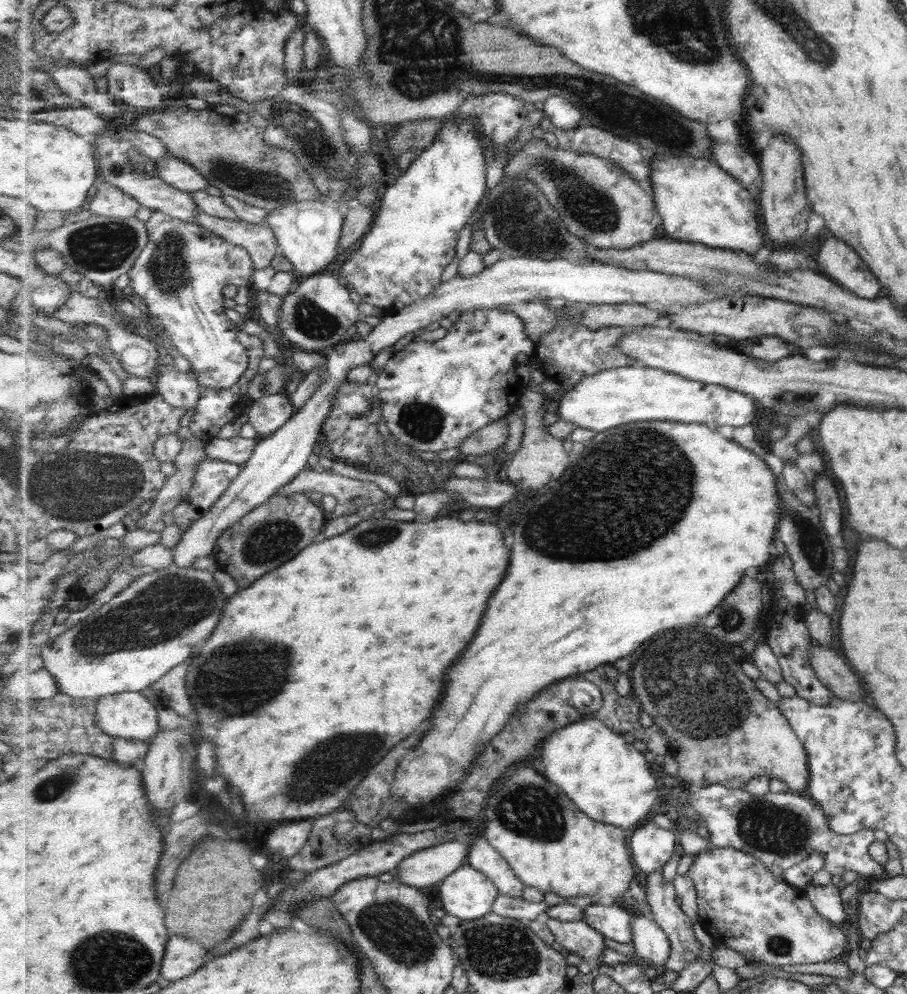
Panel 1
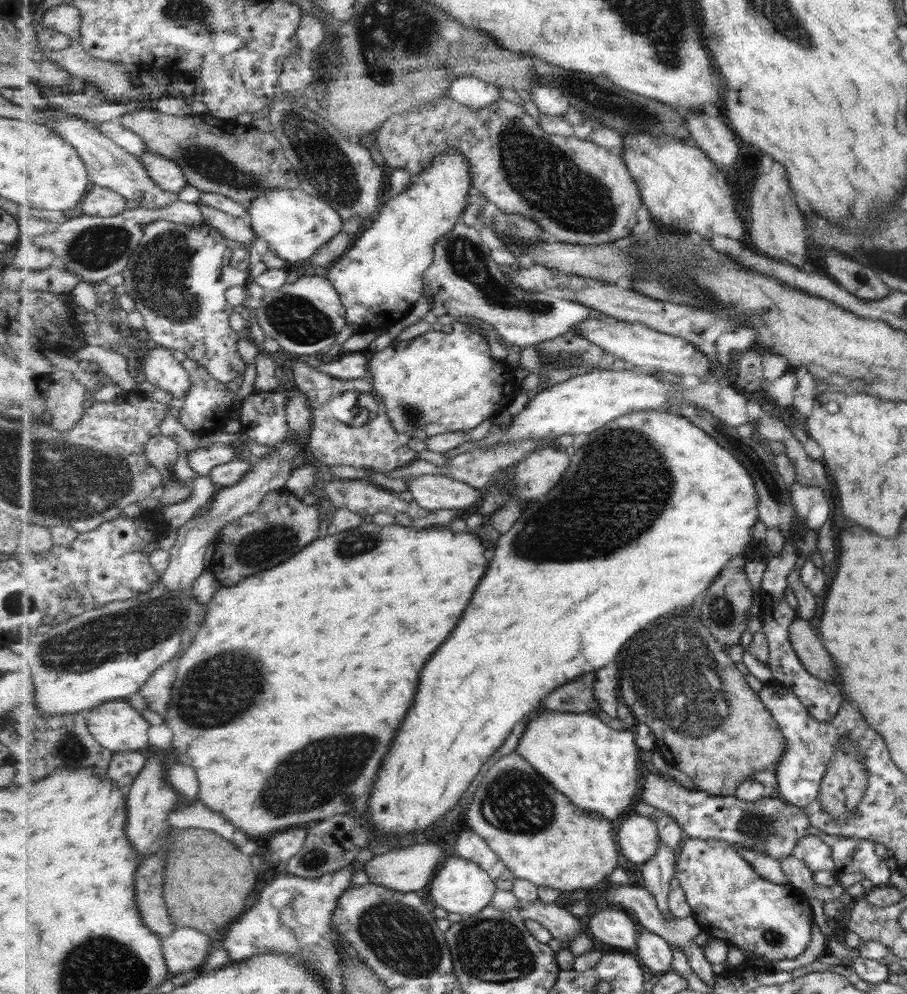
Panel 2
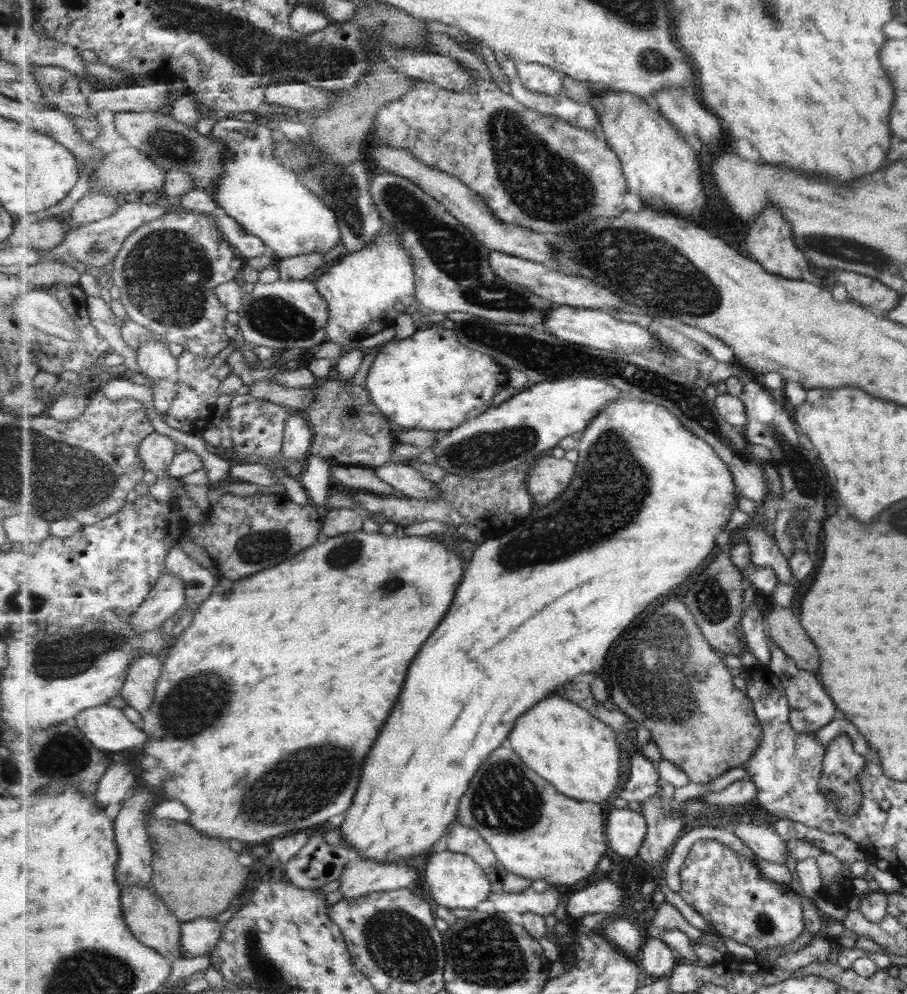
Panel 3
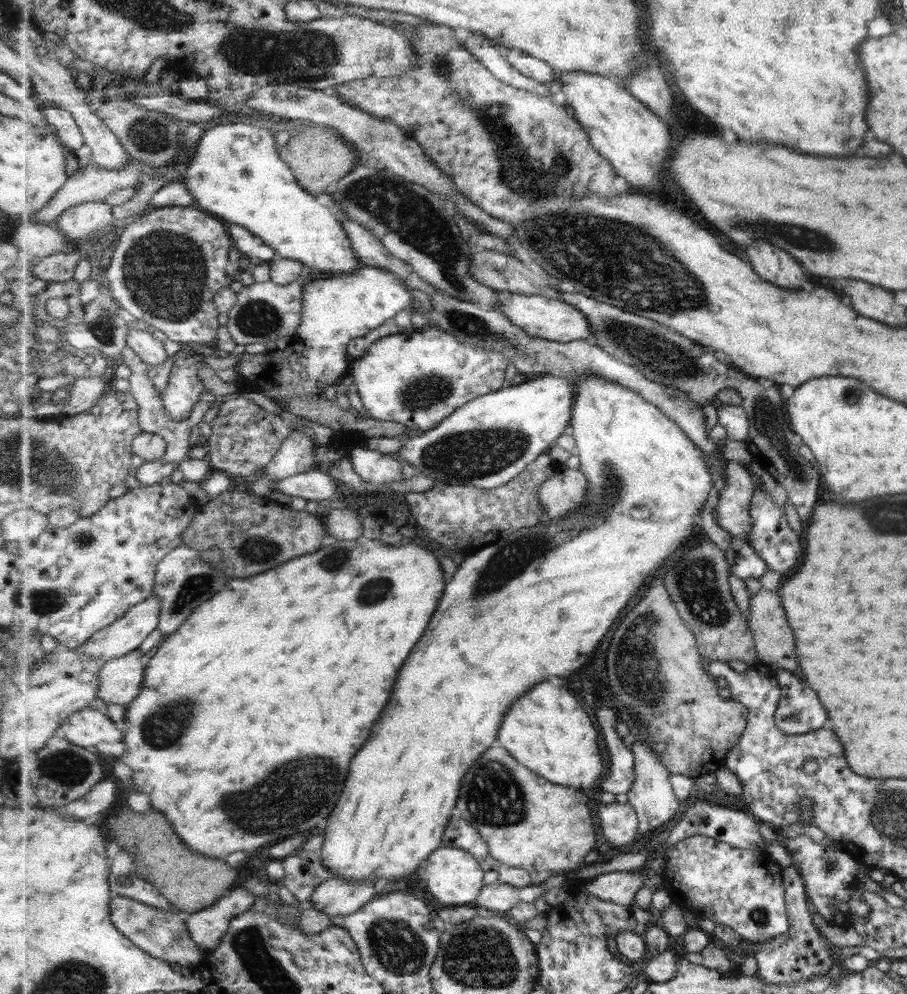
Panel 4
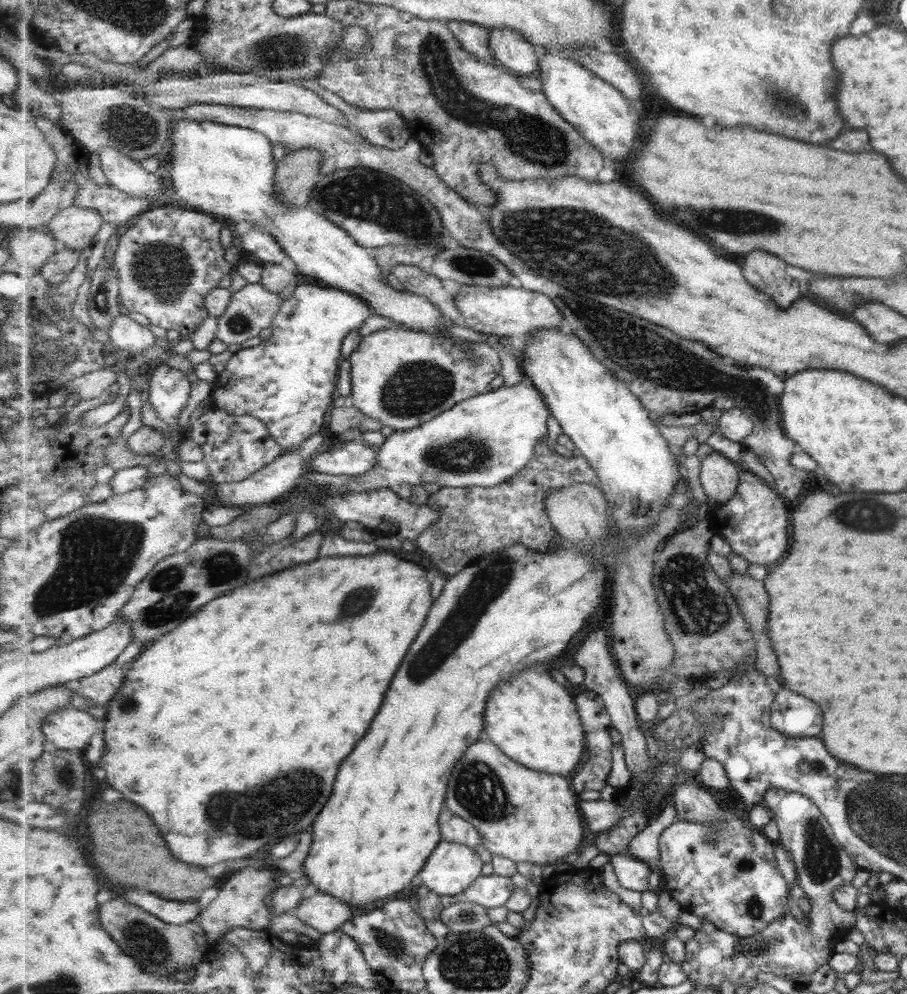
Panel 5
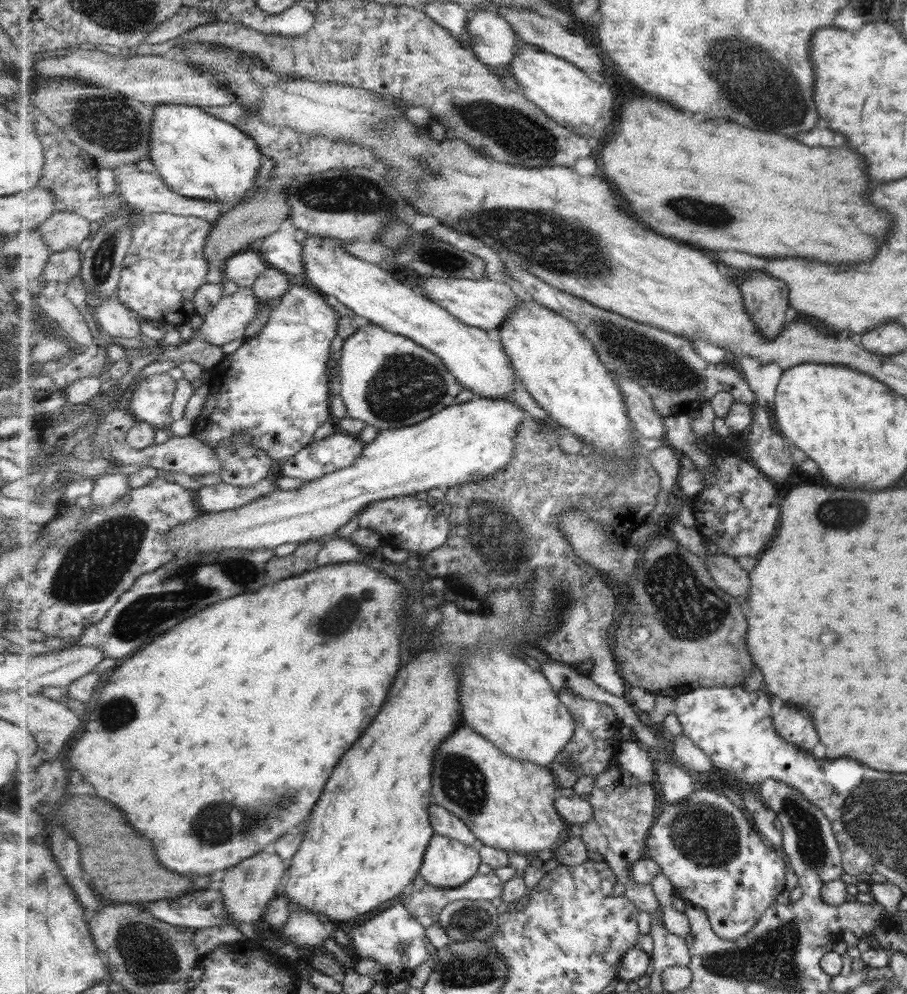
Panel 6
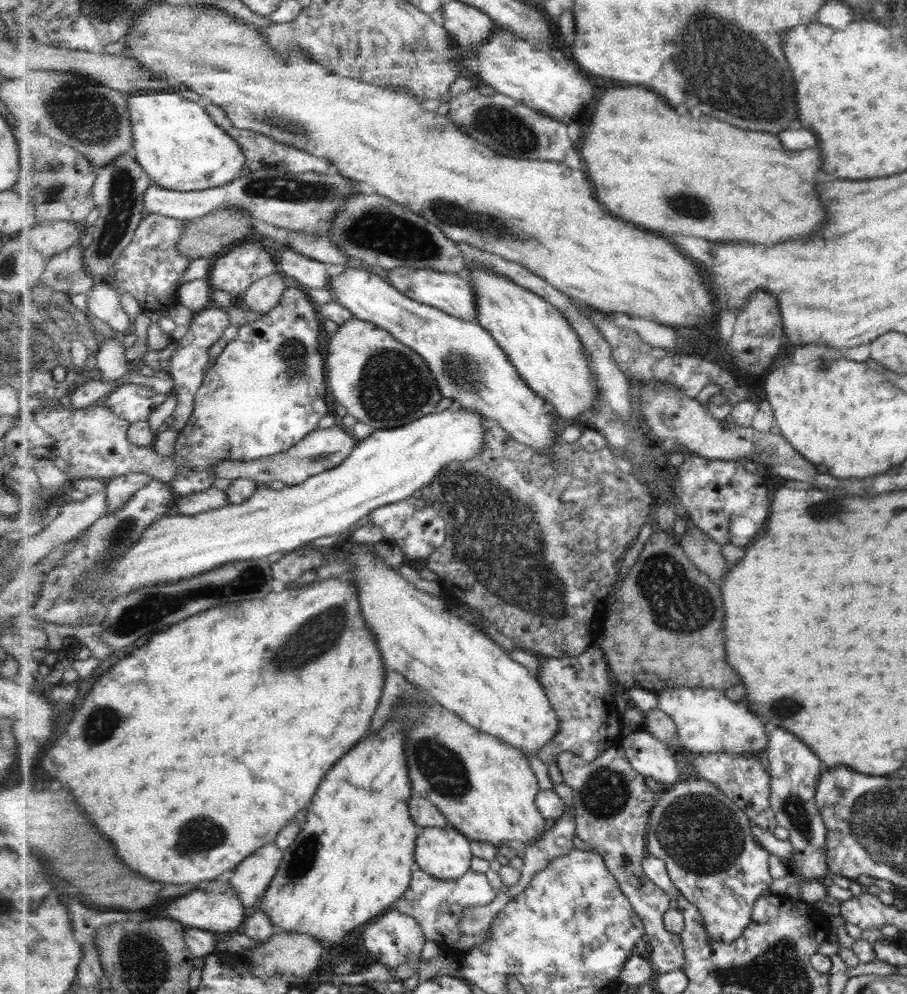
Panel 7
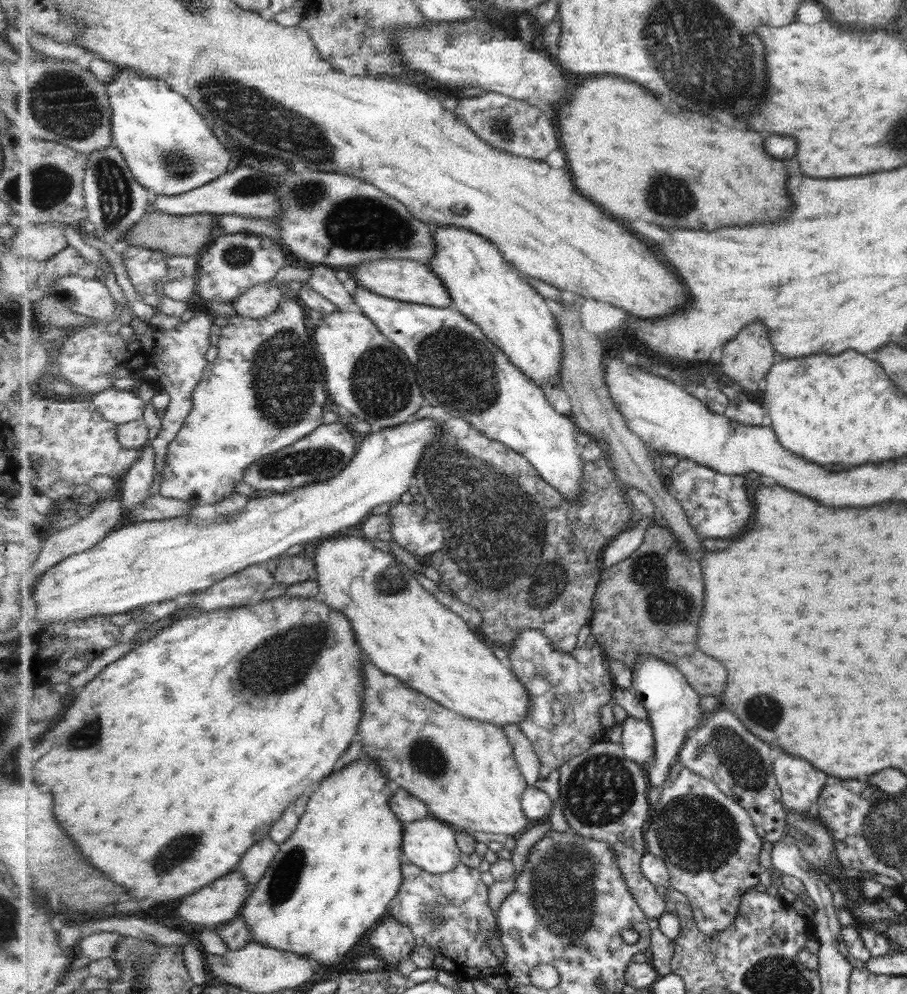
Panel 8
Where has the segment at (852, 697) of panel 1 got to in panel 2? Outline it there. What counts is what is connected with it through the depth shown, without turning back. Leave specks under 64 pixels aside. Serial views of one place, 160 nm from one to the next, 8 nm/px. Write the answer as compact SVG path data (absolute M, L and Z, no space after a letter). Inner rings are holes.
M795 619L790 626L790 639L799 660L806 665L806 669L816 677L827 682L835 678L833 662L823 650L821 642L815 636L815 630L805 619Z

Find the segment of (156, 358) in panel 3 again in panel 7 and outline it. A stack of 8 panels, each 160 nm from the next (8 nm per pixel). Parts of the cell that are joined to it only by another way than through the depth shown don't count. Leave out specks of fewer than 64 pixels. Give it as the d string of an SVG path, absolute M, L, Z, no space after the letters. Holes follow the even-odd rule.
M96 282L86 294L88 312L106 322L120 336L133 330L132 317L121 306L120 291L105 282Z

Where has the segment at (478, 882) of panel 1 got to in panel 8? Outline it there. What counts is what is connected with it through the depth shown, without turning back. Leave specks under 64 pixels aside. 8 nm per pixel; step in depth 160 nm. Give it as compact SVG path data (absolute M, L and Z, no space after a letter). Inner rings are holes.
M433 816L404 823L403 856L427 872L452 871L461 863L462 850L452 825Z

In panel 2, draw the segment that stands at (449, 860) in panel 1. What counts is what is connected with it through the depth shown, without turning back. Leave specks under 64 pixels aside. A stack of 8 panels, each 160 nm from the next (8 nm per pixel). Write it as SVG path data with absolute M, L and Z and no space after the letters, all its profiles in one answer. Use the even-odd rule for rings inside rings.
M413 841L409 846L402 846L397 850L373 856L364 866L364 872L368 875L371 883L387 886L398 891L415 892L415 890L425 888L432 881L437 867L446 858L441 846Z

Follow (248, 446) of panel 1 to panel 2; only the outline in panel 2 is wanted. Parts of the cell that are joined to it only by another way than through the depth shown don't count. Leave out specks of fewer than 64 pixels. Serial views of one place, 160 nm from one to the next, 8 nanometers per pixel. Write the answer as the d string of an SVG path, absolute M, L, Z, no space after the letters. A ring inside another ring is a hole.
M211 443L199 448L199 452L189 456L189 467L193 467L199 476L209 477L213 468L236 460L237 452L231 444Z

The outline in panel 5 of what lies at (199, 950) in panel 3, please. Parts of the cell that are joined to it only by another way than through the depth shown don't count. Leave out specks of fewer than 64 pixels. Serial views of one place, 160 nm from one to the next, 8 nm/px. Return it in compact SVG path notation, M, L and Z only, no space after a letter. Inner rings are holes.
M273 867L260 870L241 870L233 873L229 882L223 886L221 894L213 904L209 903L200 913L197 920L201 928L205 929L206 940L209 944L217 943L227 932L236 927L251 930L264 930L271 924L271 913L265 906L265 898L271 895L277 886L278 871Z

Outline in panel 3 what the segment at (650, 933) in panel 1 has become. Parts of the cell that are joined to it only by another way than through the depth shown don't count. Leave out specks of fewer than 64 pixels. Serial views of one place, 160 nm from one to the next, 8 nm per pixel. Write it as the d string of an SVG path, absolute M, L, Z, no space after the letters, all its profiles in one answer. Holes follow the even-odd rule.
M647 938L639 957L645 973L657 978L669 977L680 963L676 952L663 940L655 938Z

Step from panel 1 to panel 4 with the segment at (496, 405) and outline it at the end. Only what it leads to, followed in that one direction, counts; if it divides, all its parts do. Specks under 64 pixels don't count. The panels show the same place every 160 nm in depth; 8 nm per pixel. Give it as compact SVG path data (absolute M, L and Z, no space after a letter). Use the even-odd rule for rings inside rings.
M433 326L431 329L412 329L392 335L386 335L377 339L373 344L371 344L371 346L369 346L369 348L367 348L366 353L361 358L356 359L352 364L350 374L352 375L352 378L354 378L362 404L369 416L379 420L400 422L411 429L428 431L433 427L436 427L439 423L442 423L443 419L450 417L458 408L461 408L470 400L475 400L478 396L499 392L501 389L504 389L508 385L505 381L505 370L507 370L509 363L509 359L502 352L466 343L465 341L458 339L457 335L448 333L441 328Z

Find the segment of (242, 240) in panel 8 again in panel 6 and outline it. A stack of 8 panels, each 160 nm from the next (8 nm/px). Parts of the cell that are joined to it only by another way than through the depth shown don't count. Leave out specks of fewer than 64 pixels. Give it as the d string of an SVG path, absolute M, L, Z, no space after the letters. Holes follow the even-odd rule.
M255 247L233 255L233 258L226 263L224 279L232 280L240 288L252 287L262 272L269 267Z

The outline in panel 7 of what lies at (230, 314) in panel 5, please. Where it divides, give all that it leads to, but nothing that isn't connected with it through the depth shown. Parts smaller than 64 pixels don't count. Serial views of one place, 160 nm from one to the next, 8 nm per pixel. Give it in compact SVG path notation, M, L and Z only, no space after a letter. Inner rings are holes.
M210 307L203 309L194 315L188 331L173 343L178 344L178 351L172 356L171 368L168 373L173 378L173 391L177 394L177 405L173 412L174 421L169 426L170 430L182 431L192 418L195 408L195 395L202 386L207 366L209 366L210 350L213 344L221 340L221 331L231 324L229 314L223 308Z

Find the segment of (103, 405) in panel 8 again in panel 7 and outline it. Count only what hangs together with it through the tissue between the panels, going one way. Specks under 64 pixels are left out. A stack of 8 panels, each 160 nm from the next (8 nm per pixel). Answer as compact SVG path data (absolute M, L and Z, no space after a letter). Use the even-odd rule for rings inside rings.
M125 383L111 391L103 403L106 403L119 416L129 419L132 423L147 421L156 407L151 400L151 396L155 394L148 387Z

